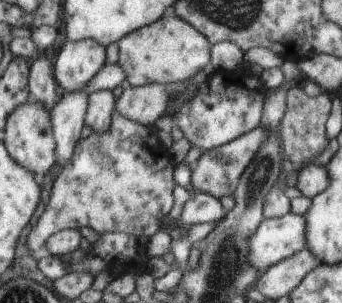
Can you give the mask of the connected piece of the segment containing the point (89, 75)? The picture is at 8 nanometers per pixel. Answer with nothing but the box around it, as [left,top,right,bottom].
[53,39,106,92]

